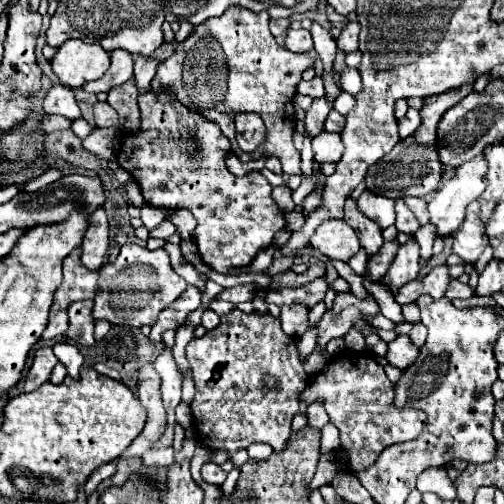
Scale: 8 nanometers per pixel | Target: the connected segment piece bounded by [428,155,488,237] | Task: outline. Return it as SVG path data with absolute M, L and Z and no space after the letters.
M484 155L474 157L456 169L456 177L440 185L434 199L428 203L430 223L436 227L436 237L452 235L462 225L464 209L484 191L486 169Z

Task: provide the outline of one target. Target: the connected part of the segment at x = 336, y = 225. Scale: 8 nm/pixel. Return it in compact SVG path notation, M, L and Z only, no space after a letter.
M324 221L310 237L310 245L336 261L350 261L360 249L358 235L346 221Z

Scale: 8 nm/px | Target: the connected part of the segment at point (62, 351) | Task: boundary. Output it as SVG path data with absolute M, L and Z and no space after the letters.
M60 341L54 345L54 355L58 357L58 361L68 369L68 375L72 379L80 379L80 367L84 363L84 357L80 355L78 347L74 347L72 343Z

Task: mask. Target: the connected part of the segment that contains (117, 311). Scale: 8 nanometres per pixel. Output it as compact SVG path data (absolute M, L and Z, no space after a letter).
M126 243L120 249L120 255L114 263L104 263L100 269L100 285L94 297L92 317L106 319L110 325L128 325L128 327L144 327L154 325L158 313L176 301L184 289L186 281L172 269L170 257L164 249L150 251L146 247Z

